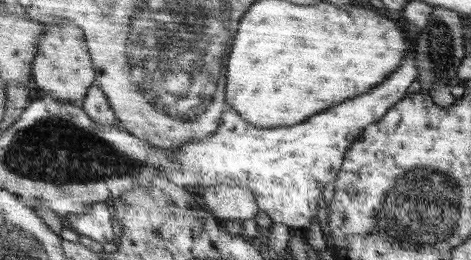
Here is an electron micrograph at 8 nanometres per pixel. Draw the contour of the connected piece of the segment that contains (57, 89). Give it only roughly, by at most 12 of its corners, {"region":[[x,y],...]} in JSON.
{"region":[[41,23],[37,94],[81,104],[96,80],[84,29]]}

